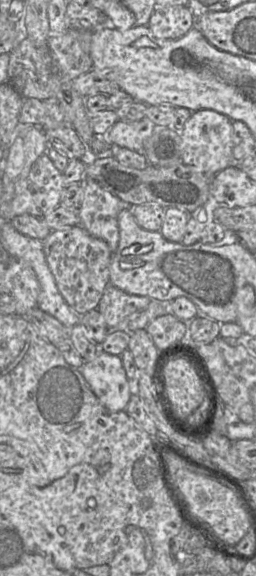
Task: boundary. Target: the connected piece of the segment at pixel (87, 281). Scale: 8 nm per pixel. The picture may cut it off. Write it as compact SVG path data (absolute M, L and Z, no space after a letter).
M74 225L68 228L53 230L43 239L46 261L55 278L57 287L68 305L79 315L97 308L105 288L110 284L110 261L111 250L107 243L88 233L81 225Z

